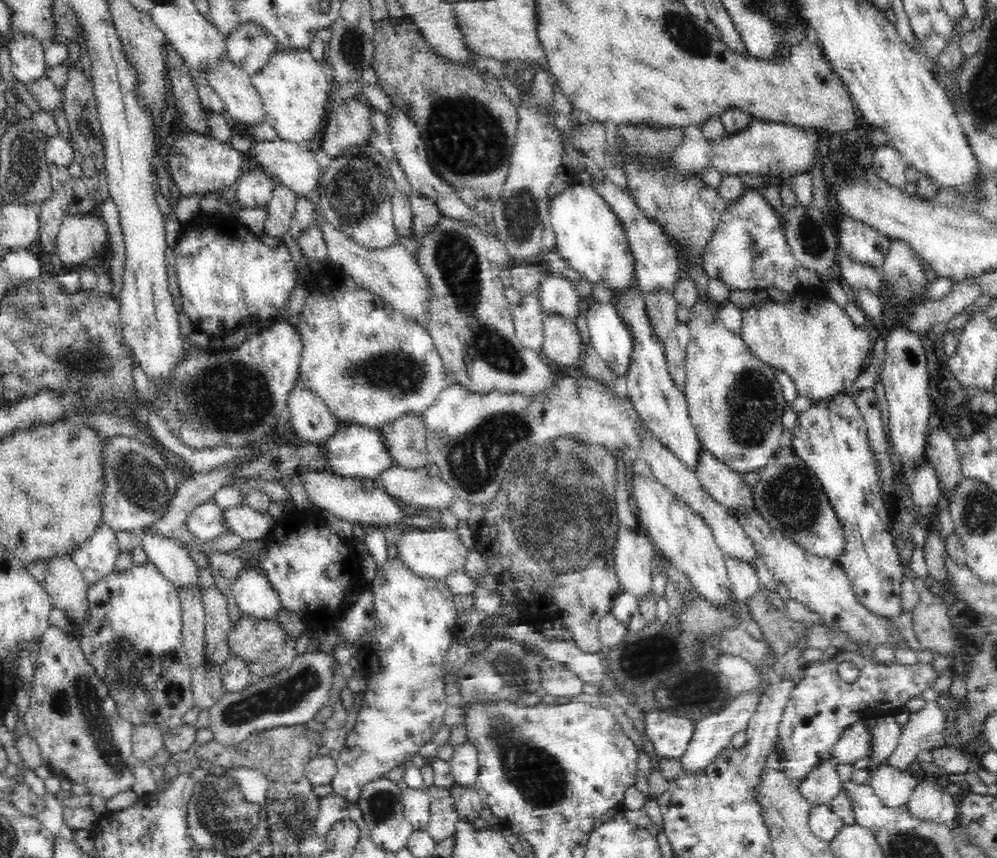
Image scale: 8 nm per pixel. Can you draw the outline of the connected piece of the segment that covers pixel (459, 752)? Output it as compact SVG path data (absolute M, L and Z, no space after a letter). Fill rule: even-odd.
M468 740L453 747L449 760L455 782L468 789L474 789L479 775L478 749Z

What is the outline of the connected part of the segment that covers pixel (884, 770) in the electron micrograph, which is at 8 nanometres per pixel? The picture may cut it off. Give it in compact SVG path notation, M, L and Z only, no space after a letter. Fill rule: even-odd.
M885 762L876 770L870 771L867 783L873 788L883 806L894 810L910 802L918 781L911 770L900 772Z

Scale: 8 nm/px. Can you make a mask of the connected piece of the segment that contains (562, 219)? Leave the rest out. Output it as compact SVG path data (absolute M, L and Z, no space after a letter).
M574 181L558 196L554 196L549 205L547 222L555 231L554 248L590 285L606 288L613 294L630 293L634 292L634 288L639 288L637 262L624 225L593 185Z

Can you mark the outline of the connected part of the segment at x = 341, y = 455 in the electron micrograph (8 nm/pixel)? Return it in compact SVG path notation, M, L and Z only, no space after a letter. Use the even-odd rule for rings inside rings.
M358 424L339 426L334 430L334 434L330 434L330 438L326 438L326 442L320 443L320 449L322 449L322 455L325 456L325 466L327 466L327 470L324 472L333 474L335 477L370 478L378 481L379 477L392 466L386 447L382 444L380 431L374 431Z

